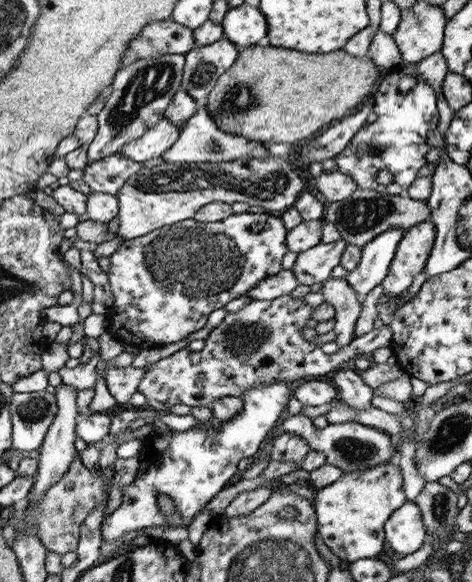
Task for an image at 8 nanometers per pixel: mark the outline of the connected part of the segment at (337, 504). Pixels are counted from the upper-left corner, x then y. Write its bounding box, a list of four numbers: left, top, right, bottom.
[313,458,407,565]

